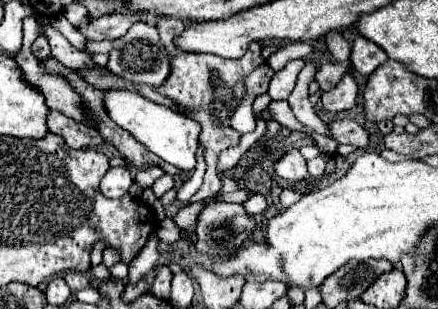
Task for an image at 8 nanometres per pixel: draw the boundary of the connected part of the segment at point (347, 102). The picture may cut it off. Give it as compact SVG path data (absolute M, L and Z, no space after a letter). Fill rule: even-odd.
M344 75L340 79L340 83L334 87L334 91L330 93L322 93L322 105L326 111L332 113L340 113L346 109L352 109L356 103L356 95L358 95L358 81L354 79L354 75ZM326 99L332 99L330 103L326 103Z

